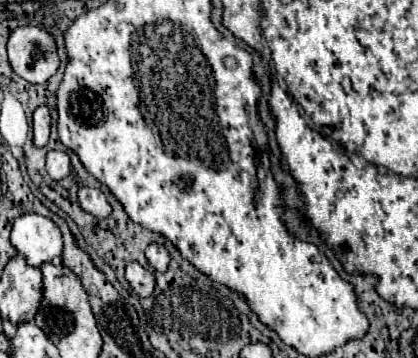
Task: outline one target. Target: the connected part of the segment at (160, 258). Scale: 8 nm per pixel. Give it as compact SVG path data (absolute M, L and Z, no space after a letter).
M151 244L147 248L145 256L147 256L147 262L149 262L149 266L153 270L157 270L157 272L165 272L167 270L167 266L169 266L169 252L163 246Z

